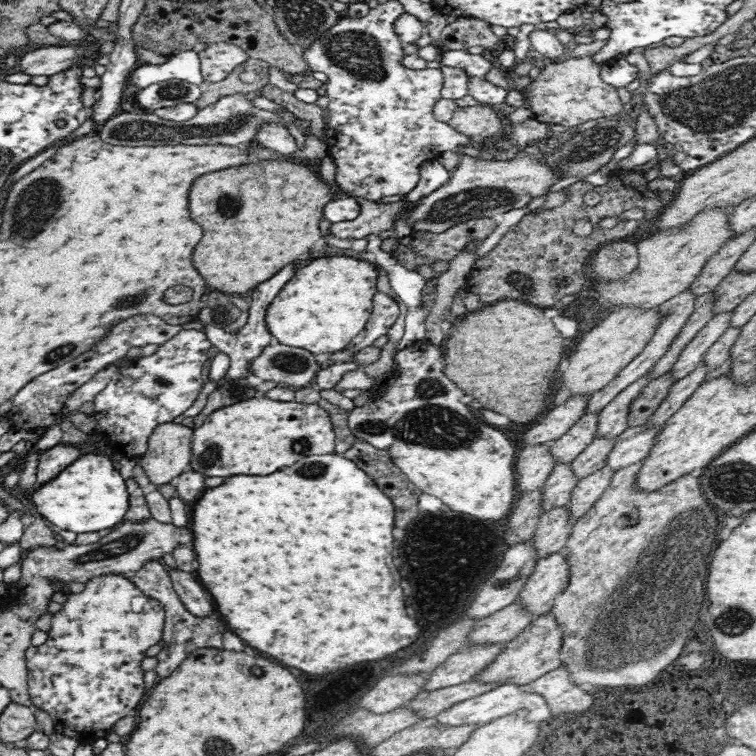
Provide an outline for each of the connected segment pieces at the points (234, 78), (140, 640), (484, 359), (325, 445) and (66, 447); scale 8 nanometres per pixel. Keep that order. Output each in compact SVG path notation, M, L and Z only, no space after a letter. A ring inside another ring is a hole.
M248 57L248 60L244 60L242 64L234 68L224 80L217 83L206 82L203 93L195 105L199 110L230 95L255 94L269 83L271 67L274 66L265 60Z
M121 574L97 576L85 585L82 594L67 595L68 602L53 615L46 642L40 646L32 645L26 650L25 659L27 685L33 704L50 714L58 733L92 745L94 740L112 733L112 727L120 718L136 717L140 703L148 694L140 661L146 658L144 652L162 638L165 609Z
M512 299L482 305L476 309L480 312L466 311L464 318L452 324L444 346L444 374L478 400L482 408L508 416L518 424L535 421L546 410L554 372L566 352L566 340L538 308Z
M256 396L214 410L202 426L193 429L191 444L191 462L189 468L197 470L204 476L220 476L228 478L234 474L256 474L268 476L284 466L292 466L302 456L324 456L336 454L335 432L330 413L317 402L282 402L266 396Z
M61 442L45 451L38 452L38 456L37 484L40 485L58 476L62 470L82 455L80 447Z

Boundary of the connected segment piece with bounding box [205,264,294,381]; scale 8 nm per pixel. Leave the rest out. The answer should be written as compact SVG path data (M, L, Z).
M288 264L286 268L282 268L280 274L272 276L270 280L266 280L264 284L260 284L260 286L256 286L254 290L251 290L250 298L252 302L249 309L248 322L237 334L228 334L228 332L224 332L224 330L215 328L210 324L206 326L205 334L209 339L209 342L216 346L221 353L225 353L230 357L231 365L224 378L226 381L236 381L236 378L246 379L250 376L251 374L248 372L248 364L250 364L255 357L258 357L267 345L270 345L271 342L274 341L273 337L270 335L270 331L268 331L268 326L266 325L267 308L270 306L272 300L276 298L276 294L284 288L284 284L286 284L292 276L294 276L294 266Z

